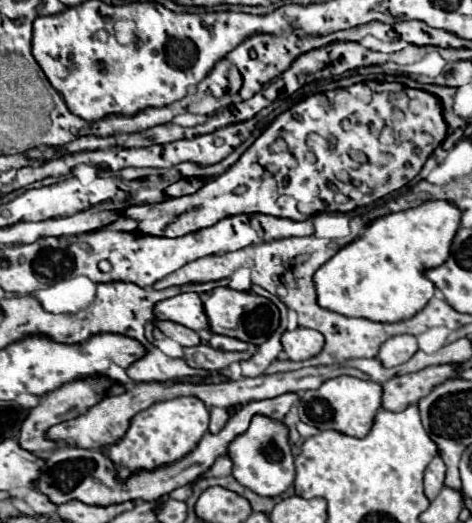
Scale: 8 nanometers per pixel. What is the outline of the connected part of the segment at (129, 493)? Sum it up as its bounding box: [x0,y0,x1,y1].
[38,394,296,506]

